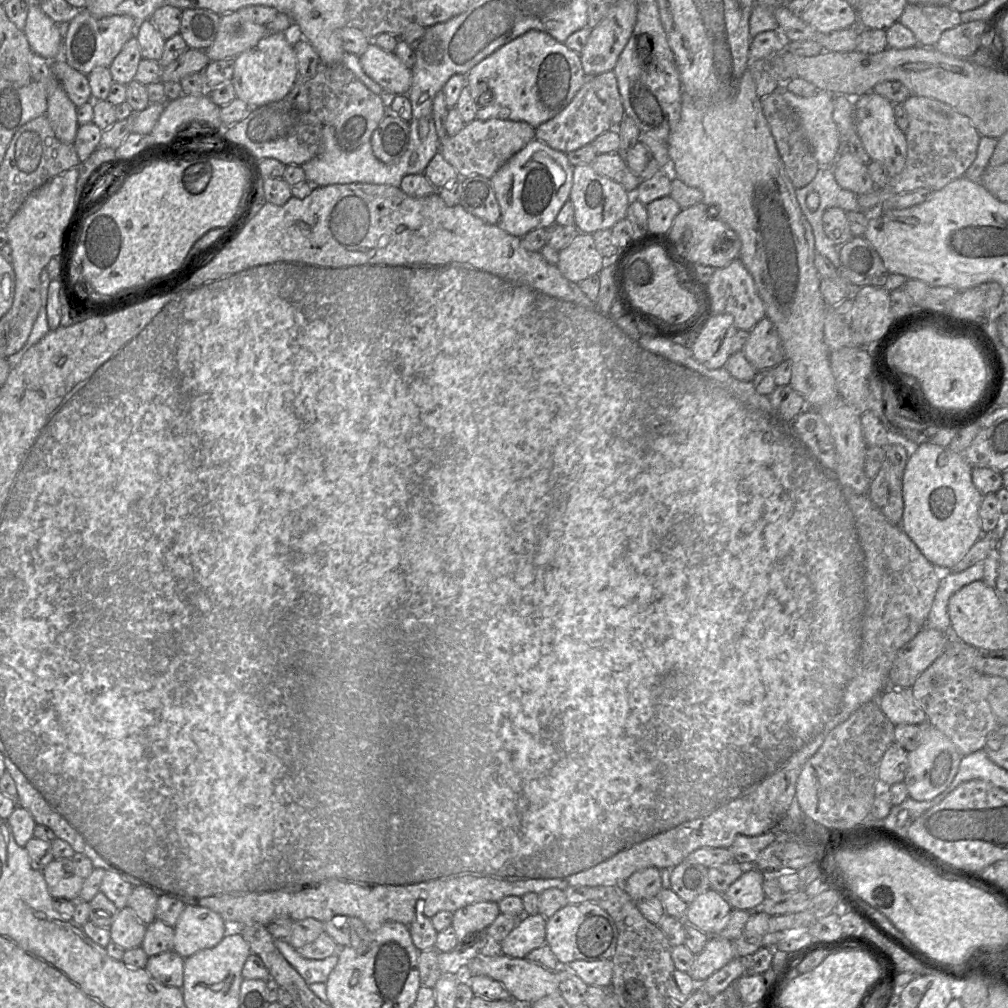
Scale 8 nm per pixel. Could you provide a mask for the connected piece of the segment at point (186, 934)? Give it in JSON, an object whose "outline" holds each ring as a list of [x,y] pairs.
{"outline":[[[187,905],[174,927],[175,951],[183,958],[216,946],[231,926],[211,909]]]}

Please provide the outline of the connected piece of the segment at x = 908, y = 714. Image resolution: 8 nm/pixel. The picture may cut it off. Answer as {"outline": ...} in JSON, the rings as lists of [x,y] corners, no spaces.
{"outline":[[[911,688],[884,691],[878,701],[883,713],[895,726],[923,725],[928,722],[927,715],[915,699]]]}

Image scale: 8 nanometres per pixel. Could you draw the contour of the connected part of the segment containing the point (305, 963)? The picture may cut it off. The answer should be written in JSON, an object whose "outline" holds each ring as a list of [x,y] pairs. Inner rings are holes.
{"outline":[[[286,940],[275,941],[277,949],[308,986],[314,983],[325,983],[338,962],[338,953],[321,960],[307,959],[301,956]]]}

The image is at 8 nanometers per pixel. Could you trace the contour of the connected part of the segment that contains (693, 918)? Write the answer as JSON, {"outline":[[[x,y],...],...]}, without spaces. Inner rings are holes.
{"outline":[[[710,888],[688,904],[685,921],[707,935],[715,935],[732,910],[724,893]]]}

